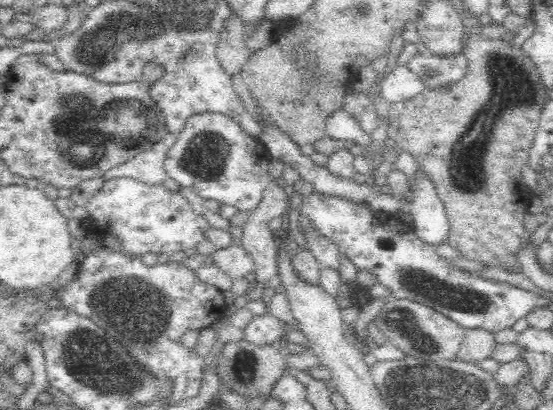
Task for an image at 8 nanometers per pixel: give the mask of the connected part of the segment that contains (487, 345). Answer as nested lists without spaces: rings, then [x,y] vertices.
[[[466,329],[465,339],[459,346],[457,359],[461,361],[481,361],[491,357],[498,343],[495,333],[483,329]]]

